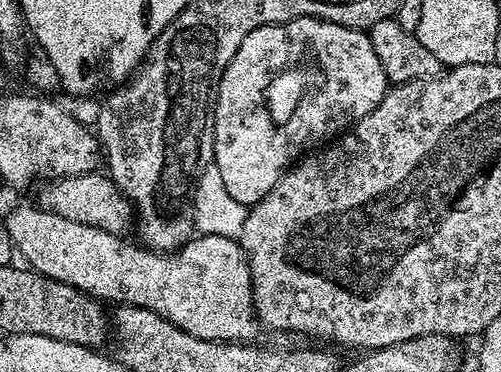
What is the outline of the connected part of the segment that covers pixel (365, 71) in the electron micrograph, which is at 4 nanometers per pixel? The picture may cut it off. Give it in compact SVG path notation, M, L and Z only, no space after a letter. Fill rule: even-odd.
M307 16L283 24L260 26L252 30L244 42L240 42L232 62L228 62L222 72L222 81L212 101L213 167L220 170L224 187L236 202L247 206L259 204L287 168L376 110L387 91L384 66L380 66L380 58L376 58L376 50L372 50L367 33Z

